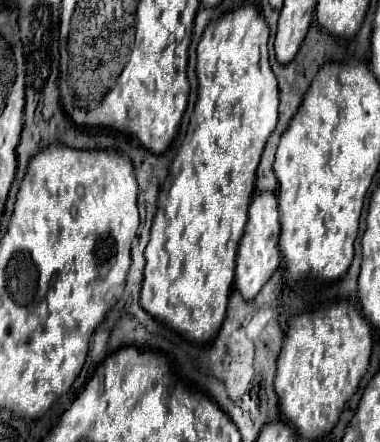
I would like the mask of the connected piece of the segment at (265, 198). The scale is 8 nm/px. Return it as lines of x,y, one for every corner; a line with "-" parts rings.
257,193
249,203
249,221
245,225
245,235
237,251
237,269
235,269
235,287
245,301
253,301
263,285
271,279
275,269
281,263
279,253
279,209
275,193

